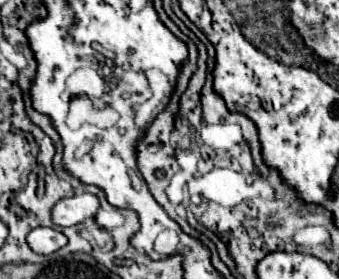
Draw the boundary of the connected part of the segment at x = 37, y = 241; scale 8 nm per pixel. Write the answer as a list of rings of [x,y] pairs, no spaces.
[[[38,227],[38,229],[32,229],[26,237],[30,249],[38,255],[50,255],[54,251],[58,251],[60,247],[64,247],[68,243],[68,239],[56,231],[56,229],[50,229],[50,227]]]

